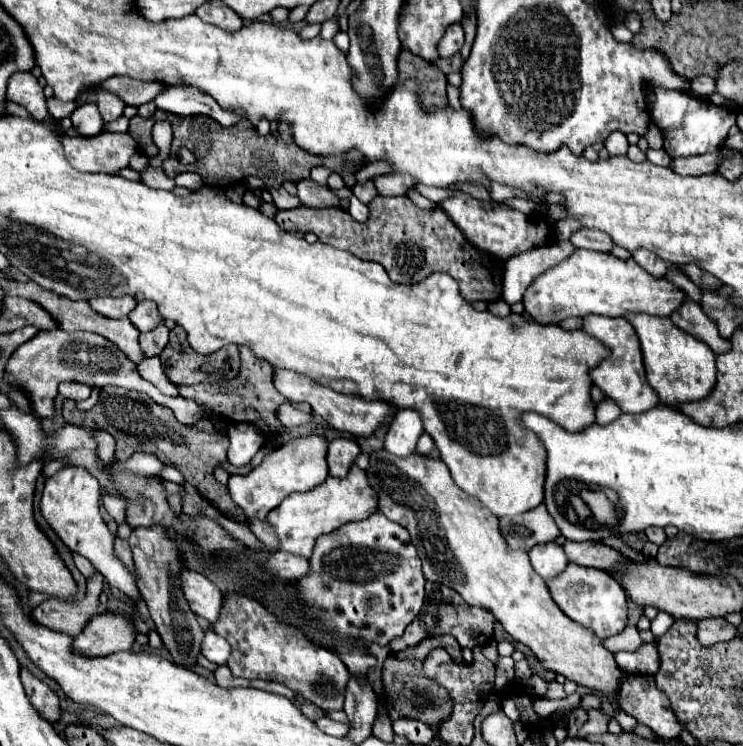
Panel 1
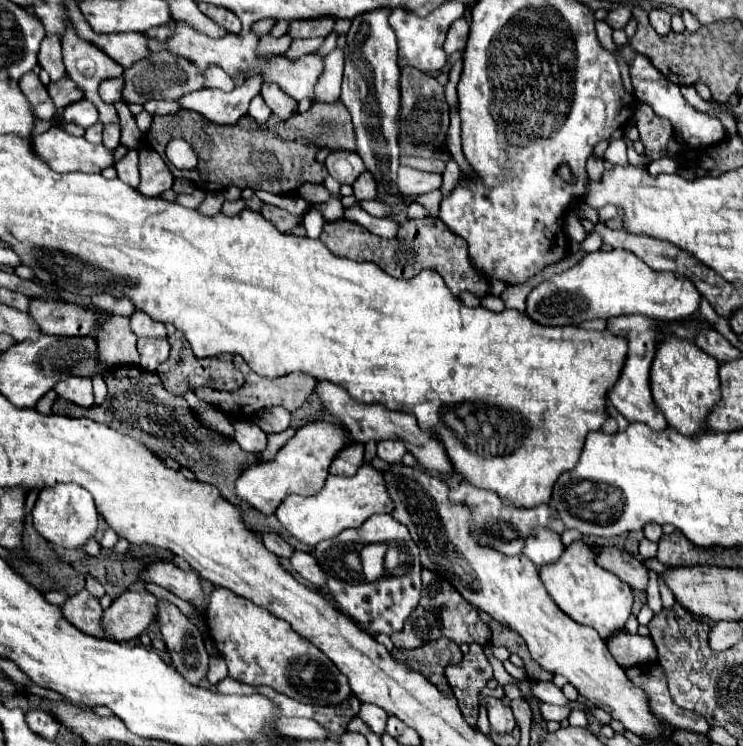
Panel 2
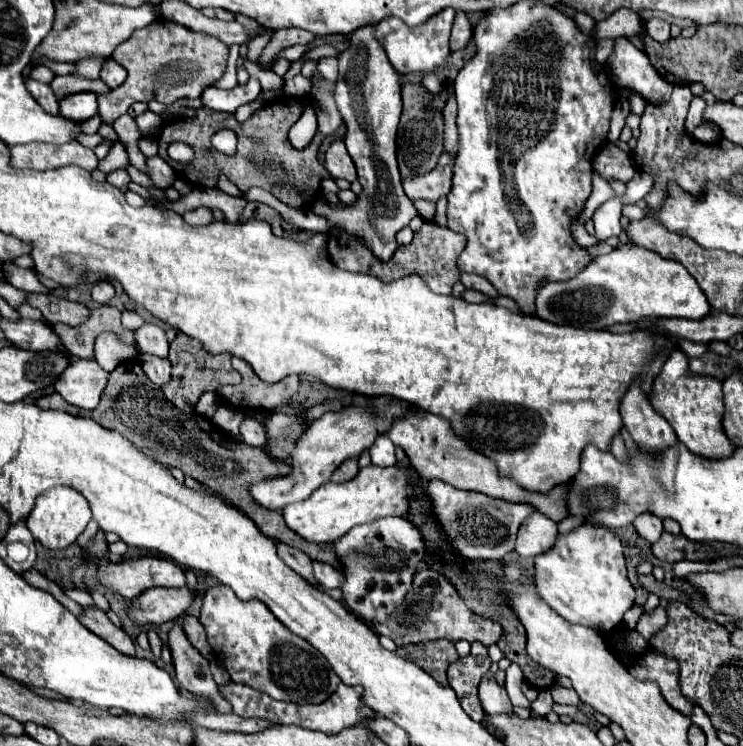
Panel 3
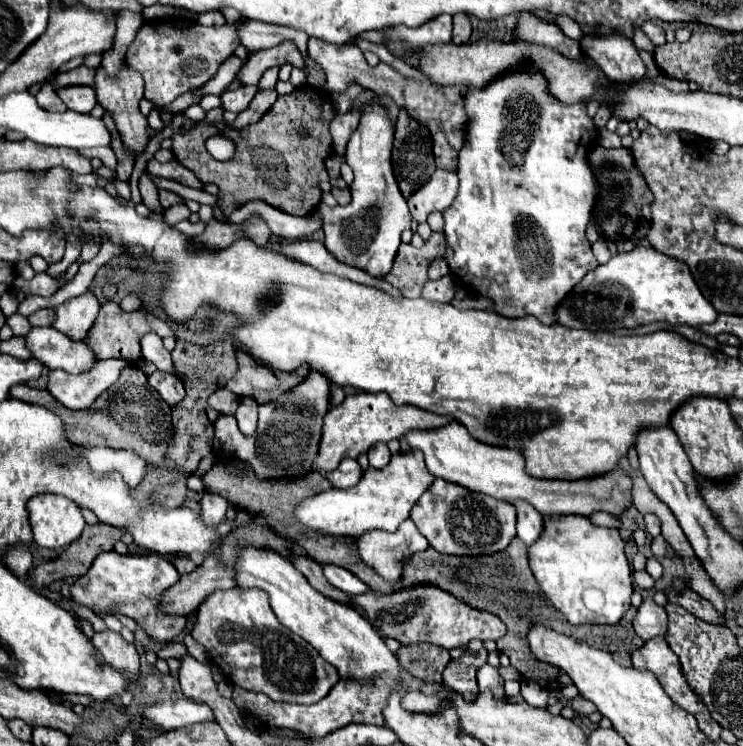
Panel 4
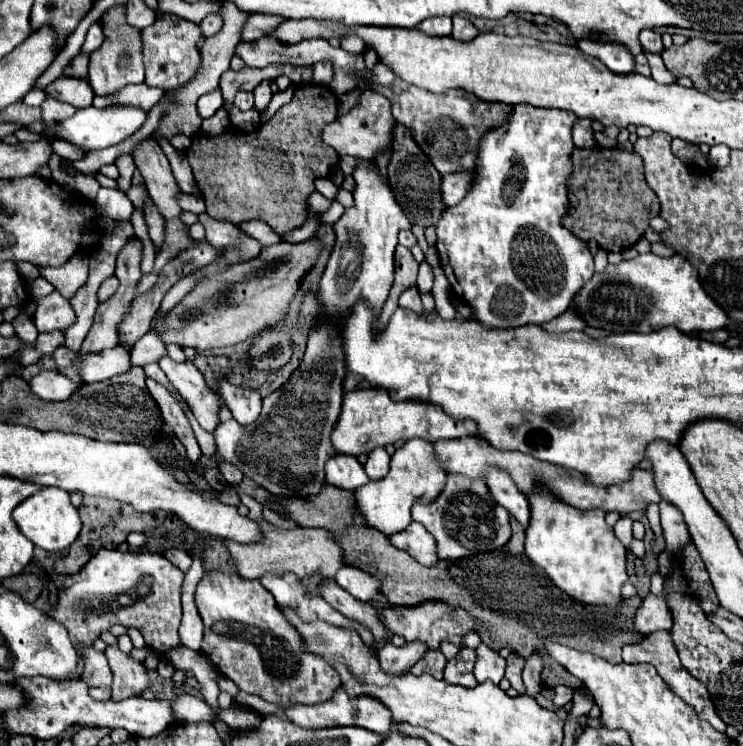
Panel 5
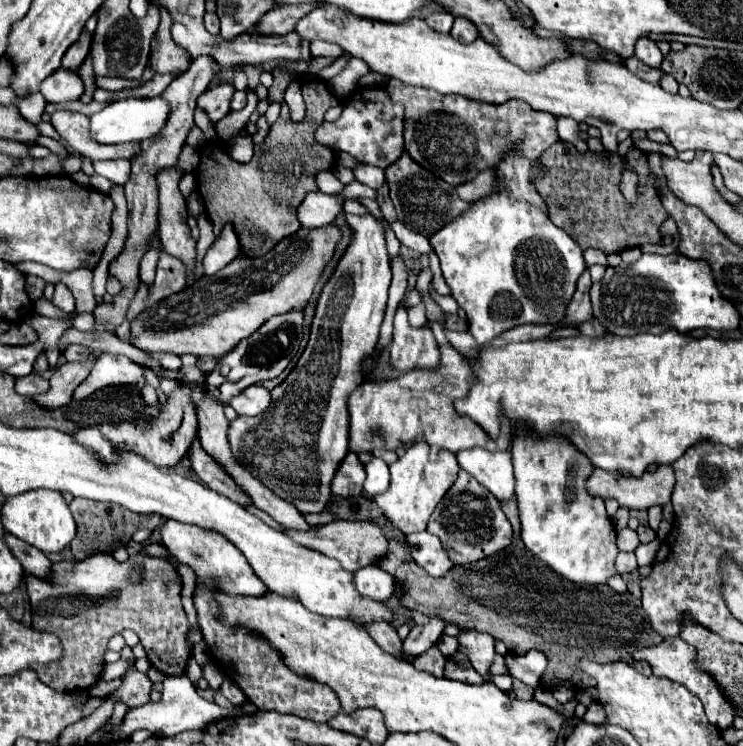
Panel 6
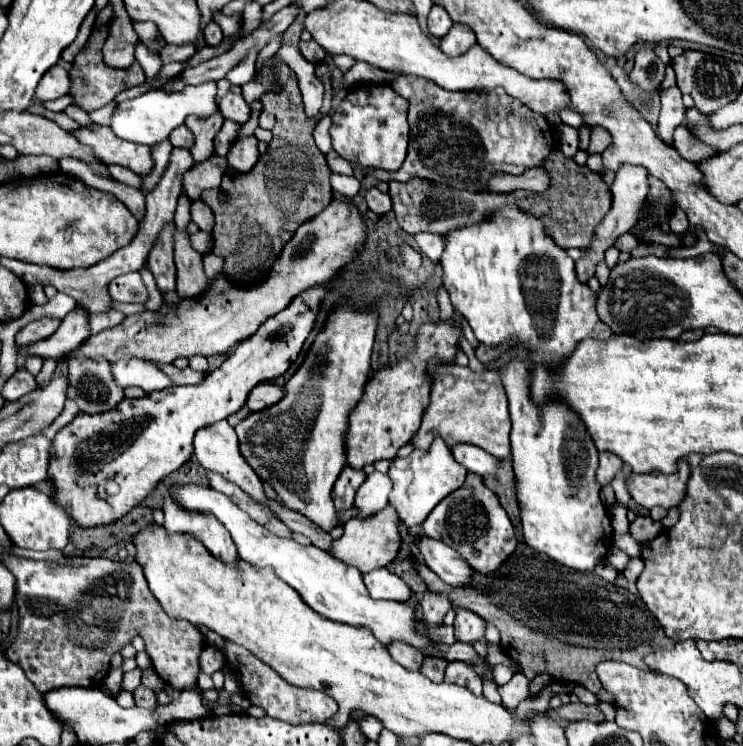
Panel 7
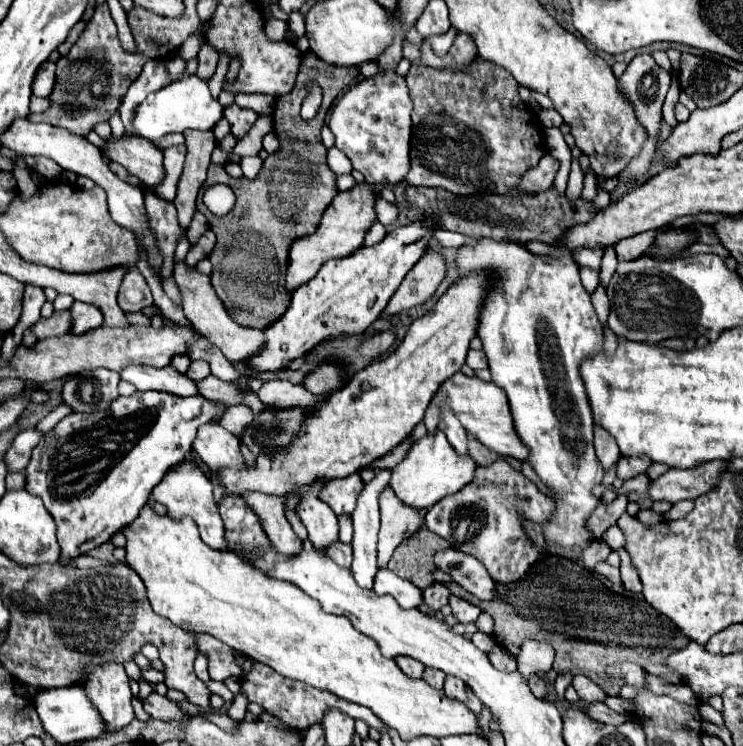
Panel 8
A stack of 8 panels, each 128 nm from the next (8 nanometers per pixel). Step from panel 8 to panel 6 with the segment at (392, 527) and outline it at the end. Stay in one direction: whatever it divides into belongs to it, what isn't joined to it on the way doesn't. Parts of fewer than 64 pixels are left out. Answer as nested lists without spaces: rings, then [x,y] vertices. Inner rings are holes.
[[[330,522],[324,526],[316,526],[312,530],[300,532],[300,530],[284,530],[284,534],[288,534],[296,544],[308,548],[308,550],[316,550],[328,558],[334,558],[340,562],[340,566],[344,570],[358,570],[364,568],[368,564],[374,564],[378,558],[382,558],[382,554],[386,554],[386,538],[382,534],[382,530],[370,522]]]

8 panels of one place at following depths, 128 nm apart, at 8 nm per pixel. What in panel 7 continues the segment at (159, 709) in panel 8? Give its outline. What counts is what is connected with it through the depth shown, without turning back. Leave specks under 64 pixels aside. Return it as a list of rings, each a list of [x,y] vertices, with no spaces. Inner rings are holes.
[[[142,684],[134,690],[134,702],[136,706],[146,706],[146,708],[152,708],[156,706],[156,696],[150,688],[144,688]]]

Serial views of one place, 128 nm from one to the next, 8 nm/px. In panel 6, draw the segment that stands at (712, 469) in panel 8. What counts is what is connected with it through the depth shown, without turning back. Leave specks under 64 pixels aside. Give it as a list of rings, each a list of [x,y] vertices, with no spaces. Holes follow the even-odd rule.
[[[658,466],[656,472],[644,472],[640,478],[634,478],[634,476],[626,476],[626,474],[616,474],[616,472],[606,472],[606,470],[594,470],[592,476],[588,478],[586,482],[588,486],[588,492],[592,496],[598,496],[602,500],[608,500],[608,498],[616,498],[618,504],[622,508],[628,508],[628,510],[648,510],[650,506],[658,504],[666,504],[670,502],[670,494],[672,494],[672,488],[674,488],[674,470],[672,466]]]

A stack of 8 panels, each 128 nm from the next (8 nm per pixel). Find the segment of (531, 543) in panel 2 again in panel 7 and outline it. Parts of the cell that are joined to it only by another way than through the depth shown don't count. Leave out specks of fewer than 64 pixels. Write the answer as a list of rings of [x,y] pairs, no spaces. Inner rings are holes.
[[[458,444],[452,448],[452,454],[456,458],[458,464],[462,464],[468,472],[474,472],[478,476],[496,476],[500,466],[502,466],[502,460],[488,454],[486,450],[480,450],[478,446],[472,446],[472,444]]]

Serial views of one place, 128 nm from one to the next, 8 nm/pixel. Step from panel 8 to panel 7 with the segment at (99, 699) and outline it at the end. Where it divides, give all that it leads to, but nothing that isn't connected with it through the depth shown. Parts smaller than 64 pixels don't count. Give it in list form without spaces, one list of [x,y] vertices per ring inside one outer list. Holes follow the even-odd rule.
[[[110,668],[110,672],[108,672],[108,676],[104,678],[104,682],[102,682],[101,687],[105,690],[108,690],[113,698],[122,691],[122,672],[120,672],[120,668]],[[182,690],[180,698],[170,706],[160,706],[162,720],[194,720],[206,716],[208,710],[202,704],[200,690]]]

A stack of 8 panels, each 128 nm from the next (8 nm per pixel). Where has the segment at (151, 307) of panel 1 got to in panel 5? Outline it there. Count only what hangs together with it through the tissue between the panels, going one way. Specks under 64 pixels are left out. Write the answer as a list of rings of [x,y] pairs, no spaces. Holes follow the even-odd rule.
[[[168,356],[160,358],[158,364],[164,370],[164,374],[168,376],[170,384],[188,402],[188,406],[192,408],[200,426],[208,432],[214,432],[214,428],[218,426],[218,394],[214,394],[206,386],[198,368],[192,366],[190,362],[184,362],[184,364],[172,362],[172,358],[168,358]]]

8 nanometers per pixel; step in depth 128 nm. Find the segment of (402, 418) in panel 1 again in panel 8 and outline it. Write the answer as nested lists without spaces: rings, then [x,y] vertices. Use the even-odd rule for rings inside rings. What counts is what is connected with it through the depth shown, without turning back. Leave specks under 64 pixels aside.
[[[390,470],[378,474],[372,482],[364,484],[356,510],[352,512],[354,522],[354,562],[352,574],[362,588],[372,588],[374,576],[378,572],[376,566],[376,534],[380,528],[380,504],[378,498],[390,482]]]

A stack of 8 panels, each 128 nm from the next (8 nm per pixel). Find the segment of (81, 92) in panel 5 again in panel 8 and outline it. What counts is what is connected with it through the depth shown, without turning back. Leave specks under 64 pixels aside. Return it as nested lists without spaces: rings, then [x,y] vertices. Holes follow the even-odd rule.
[[[48,60],[48,62],[44,62],[44,66],[40,66],[40,70],[36,74],[32,94],[48,98],[52,94],[52,90],[54,90],[54,80],[56,80],[56,64]]]

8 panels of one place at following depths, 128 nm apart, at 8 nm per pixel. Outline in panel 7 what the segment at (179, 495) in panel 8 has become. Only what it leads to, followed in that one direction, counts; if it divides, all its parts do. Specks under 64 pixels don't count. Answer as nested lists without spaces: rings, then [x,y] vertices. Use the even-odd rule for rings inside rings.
[[[164,498],[164,528],[168,534],[192,534],[200,540],[214,558],[228,566],[238,566],[238,554],[228,530],[216,518],[200,512],[186,512],[172,498]]]

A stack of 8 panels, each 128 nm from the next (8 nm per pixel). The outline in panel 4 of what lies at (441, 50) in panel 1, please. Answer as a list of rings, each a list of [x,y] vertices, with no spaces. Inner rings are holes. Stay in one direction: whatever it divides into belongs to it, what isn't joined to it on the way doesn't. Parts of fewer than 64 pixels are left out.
[[[454,14],[454,32],[452,32],[452,42],[456,44],[466,44],[470,40],[472,26],[466,14]]]

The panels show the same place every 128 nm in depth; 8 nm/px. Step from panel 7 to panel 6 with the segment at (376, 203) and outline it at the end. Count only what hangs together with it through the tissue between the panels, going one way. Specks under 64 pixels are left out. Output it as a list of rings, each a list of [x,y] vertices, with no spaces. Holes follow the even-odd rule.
[[[358,180],[350,182],[344,186],[344,190],[340,192],[340,196],[346,200],[346,198],[376,198],[376,190],[372,190],[370,186],[366,184],[360,184]]]

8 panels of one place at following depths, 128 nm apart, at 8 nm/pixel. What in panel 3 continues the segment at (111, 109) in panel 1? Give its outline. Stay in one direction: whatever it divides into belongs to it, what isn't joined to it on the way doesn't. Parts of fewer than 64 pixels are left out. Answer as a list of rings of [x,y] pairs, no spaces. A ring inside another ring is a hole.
[[[108,58],[108,62],[104,64],[104,68],[102,68],[102,72],[100,72],[100,78],[102,78],[102,82],[104,82],[110,90],[114,90],[116,86],[124,84],[126,70],[120,68],[112,58]]]

